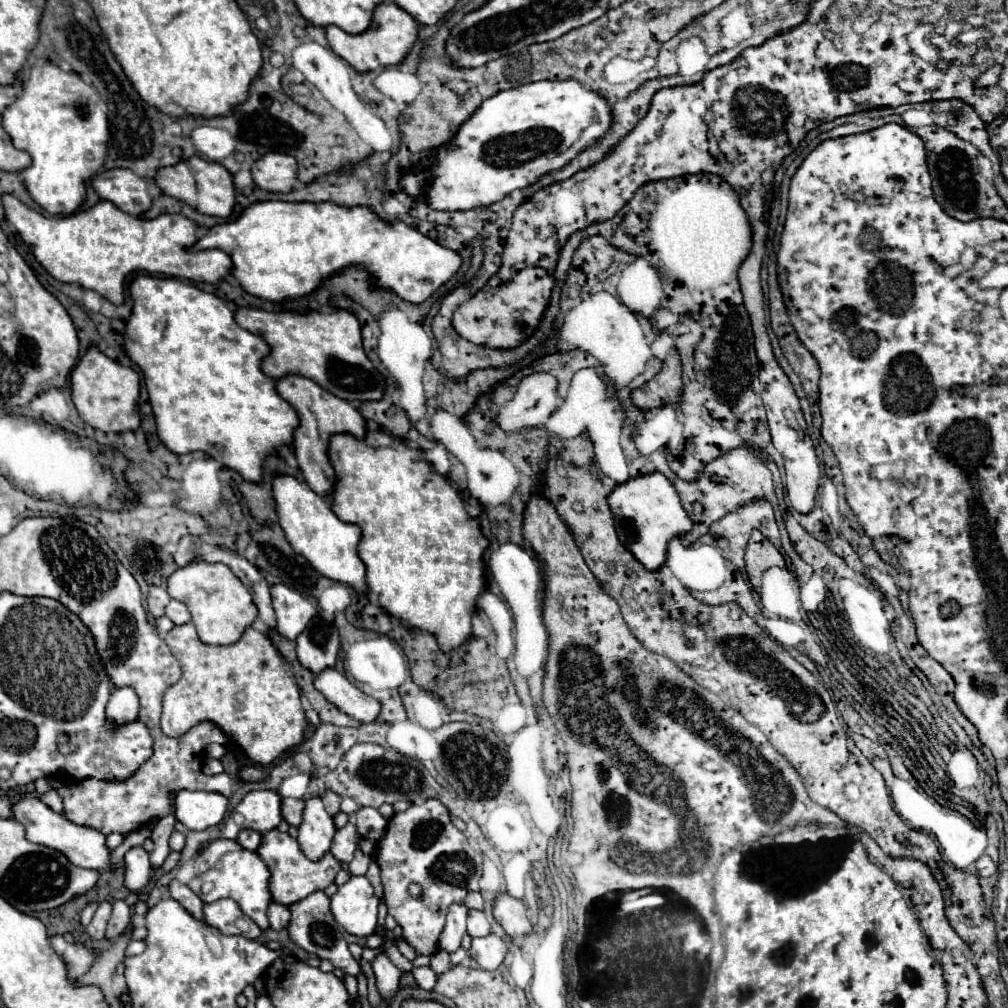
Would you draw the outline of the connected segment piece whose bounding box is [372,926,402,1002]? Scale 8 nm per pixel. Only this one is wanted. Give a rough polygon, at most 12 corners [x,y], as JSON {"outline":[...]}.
{"outline":[[384,926],[376,928],[382,938],[380,952],[372,960],[380,996],[390,1002],[398,988],[402,970],[386,952]]}

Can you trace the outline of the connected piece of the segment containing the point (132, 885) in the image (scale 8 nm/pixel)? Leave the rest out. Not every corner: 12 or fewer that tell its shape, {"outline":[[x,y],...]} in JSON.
{"outline":[[142,846],[124,856],[124,886],[142,890],[152,872]]}

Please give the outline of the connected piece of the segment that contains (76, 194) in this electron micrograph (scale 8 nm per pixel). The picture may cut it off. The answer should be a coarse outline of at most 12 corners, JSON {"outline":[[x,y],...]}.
{"outline":[[34,66],[4,130],[30,196],[68,216],[108,150],[106,102]]}

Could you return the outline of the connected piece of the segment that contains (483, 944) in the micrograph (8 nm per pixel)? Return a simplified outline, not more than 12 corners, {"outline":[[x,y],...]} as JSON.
{"outline":[[496,934],[472,938],[470,954],[484,970],[504,962],[506,944]]}

